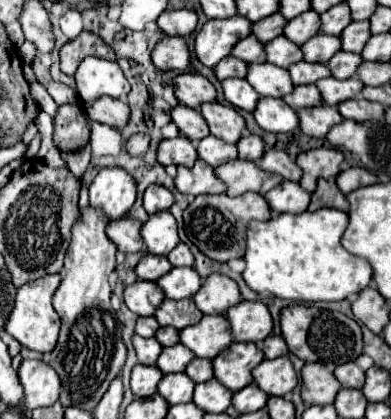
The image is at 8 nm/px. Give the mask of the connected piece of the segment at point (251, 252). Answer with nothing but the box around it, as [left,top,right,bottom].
[244,208,372,302]

